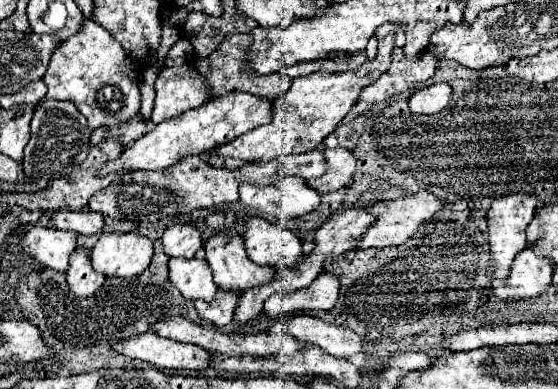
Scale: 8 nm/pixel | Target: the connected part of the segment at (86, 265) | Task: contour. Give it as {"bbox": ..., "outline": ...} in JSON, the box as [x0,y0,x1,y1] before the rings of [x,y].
{"bbox":[66,248,106,298],"outline":[[[76,248],[76,252],[70,256],[70,266],[66,270],[70,292],[78,298],[92,296],[104,282],[106,276],[96,272],[90,262],[90,250],[88,248]]]}

